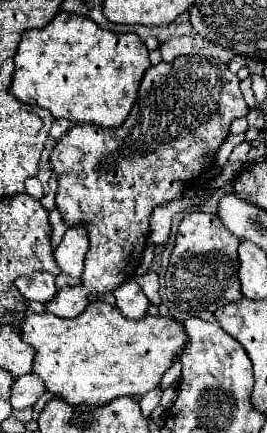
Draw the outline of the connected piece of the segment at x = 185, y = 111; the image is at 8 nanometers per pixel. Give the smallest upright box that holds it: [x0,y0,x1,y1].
[45,57,249,319]

